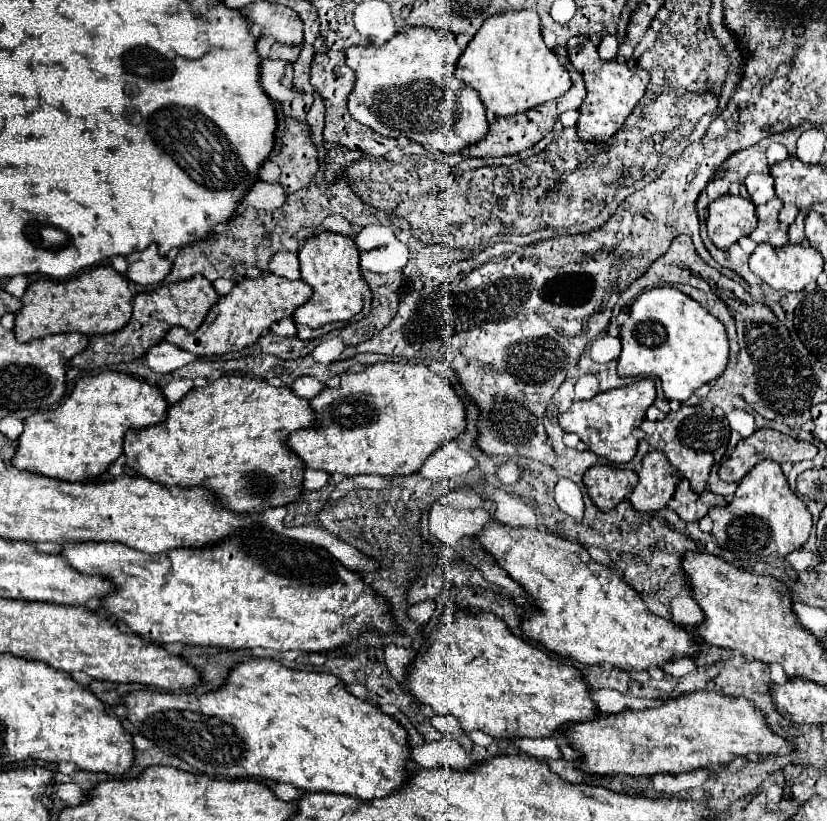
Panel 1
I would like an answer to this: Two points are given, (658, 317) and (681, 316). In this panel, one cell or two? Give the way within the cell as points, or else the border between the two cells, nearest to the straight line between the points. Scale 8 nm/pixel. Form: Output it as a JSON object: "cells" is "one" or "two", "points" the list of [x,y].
{"cells":"one","points":[[669,315]]}

